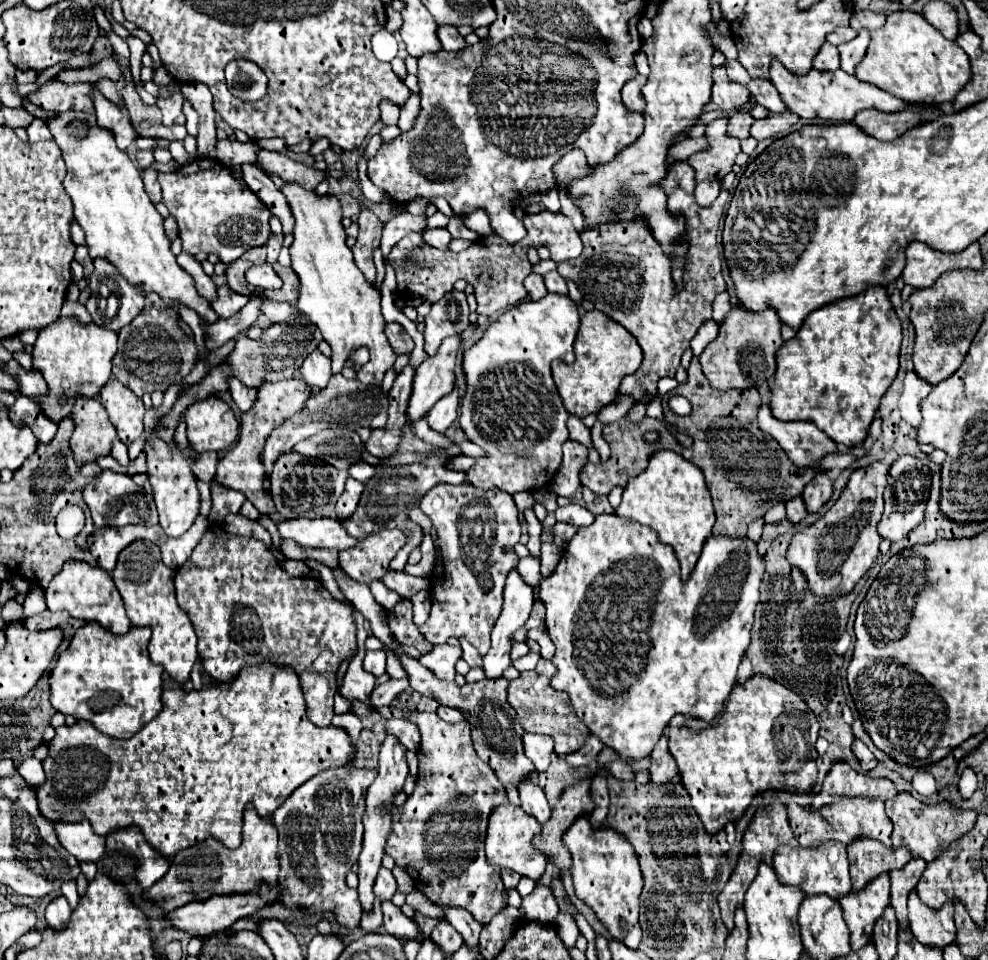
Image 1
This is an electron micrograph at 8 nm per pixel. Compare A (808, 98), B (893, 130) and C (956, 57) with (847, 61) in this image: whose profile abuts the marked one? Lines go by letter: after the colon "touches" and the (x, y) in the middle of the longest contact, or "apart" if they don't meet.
A: touches (846, 72)
B: apart
C: touches (864, 53)

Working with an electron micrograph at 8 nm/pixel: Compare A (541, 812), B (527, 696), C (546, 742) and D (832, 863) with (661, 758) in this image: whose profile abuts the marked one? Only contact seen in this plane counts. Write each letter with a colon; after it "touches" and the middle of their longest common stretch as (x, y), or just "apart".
A: apart
B: apart
C: apart
D: apart

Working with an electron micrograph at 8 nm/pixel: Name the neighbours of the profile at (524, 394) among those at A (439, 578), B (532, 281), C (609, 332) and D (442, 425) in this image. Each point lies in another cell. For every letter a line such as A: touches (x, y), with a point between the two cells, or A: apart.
A: touches (489, 488)
B: touches (538, 299)
C: touches (564, 362)
D: touches (458, 410)

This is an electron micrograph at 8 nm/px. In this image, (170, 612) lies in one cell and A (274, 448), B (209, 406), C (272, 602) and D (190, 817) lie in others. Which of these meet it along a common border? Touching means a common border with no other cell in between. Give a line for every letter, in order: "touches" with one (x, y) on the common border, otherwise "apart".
A: apart
B: apart
C: touches (187, 616)
D: touches (174, 680)

